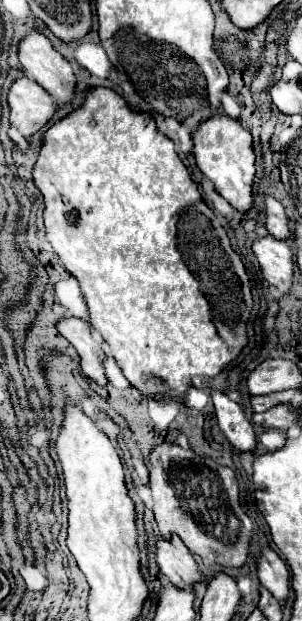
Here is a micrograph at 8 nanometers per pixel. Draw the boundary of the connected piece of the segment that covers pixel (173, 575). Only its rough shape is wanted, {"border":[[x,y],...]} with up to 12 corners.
{"border":[[180,538],[156,542],[160,572],[178,588],[204,576]]}

